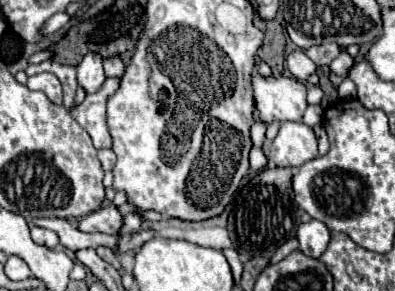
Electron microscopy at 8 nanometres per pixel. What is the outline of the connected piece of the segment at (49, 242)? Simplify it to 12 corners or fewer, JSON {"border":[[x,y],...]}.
{"border":[[32,227],[32,239],[48,249],[58,247],[58,235]]}

